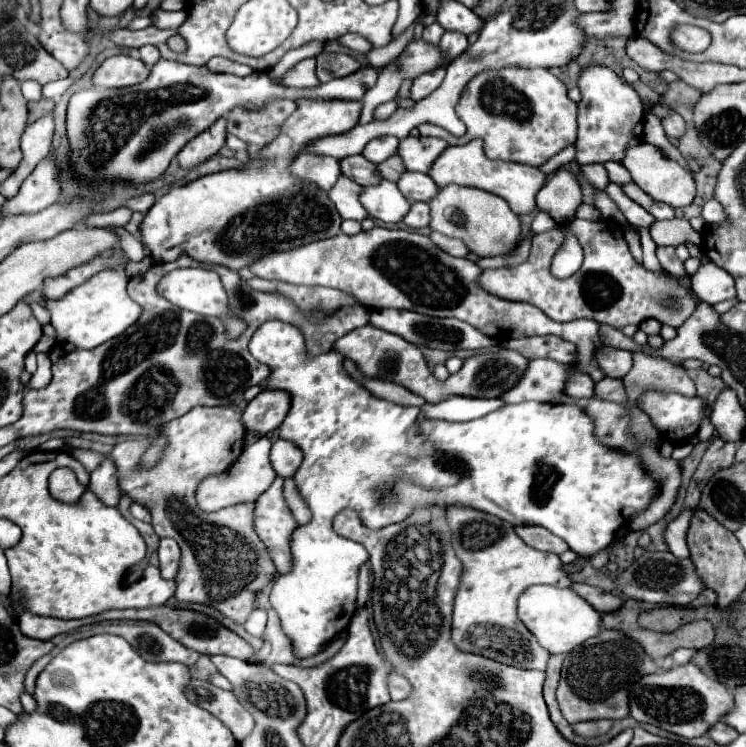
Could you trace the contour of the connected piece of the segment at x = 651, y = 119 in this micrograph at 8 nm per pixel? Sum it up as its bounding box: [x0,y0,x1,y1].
[643,115,691,171]

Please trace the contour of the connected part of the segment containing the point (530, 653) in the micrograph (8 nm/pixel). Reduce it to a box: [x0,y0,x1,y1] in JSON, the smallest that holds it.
[447,507,573,669]

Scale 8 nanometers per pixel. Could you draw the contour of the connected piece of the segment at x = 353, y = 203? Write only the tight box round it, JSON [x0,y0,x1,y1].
[327,175,367,221]

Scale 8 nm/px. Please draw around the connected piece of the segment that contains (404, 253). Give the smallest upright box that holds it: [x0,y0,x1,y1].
[249,227,605,403]

